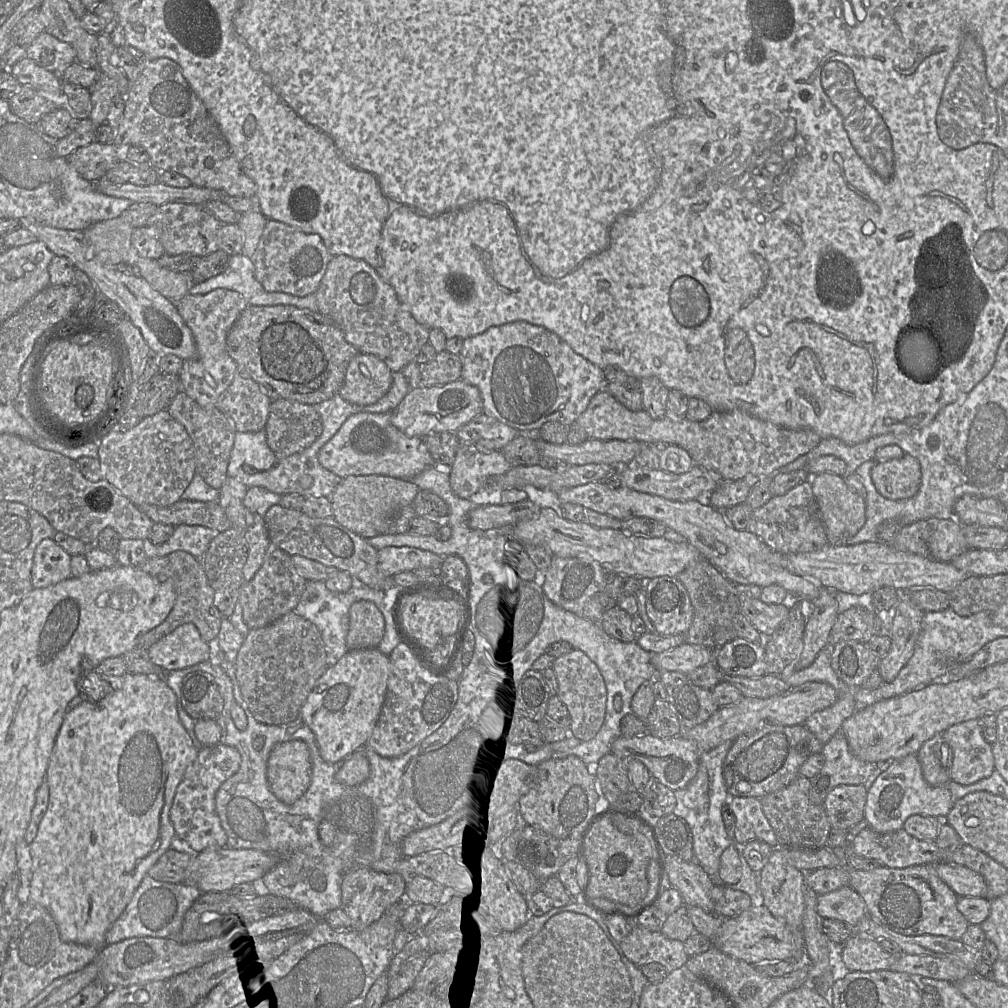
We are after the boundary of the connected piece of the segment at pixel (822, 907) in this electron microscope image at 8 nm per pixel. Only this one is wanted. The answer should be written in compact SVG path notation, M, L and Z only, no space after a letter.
M850 886L819 895L816 911L822 919L839 920L854 929L866 916L863 899Z

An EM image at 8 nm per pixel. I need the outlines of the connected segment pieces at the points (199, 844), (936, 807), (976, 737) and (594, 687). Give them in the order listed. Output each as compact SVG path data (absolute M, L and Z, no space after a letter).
M221 742L203 746L176 789L170 821L176 837L186 841L197 853L207 848L226 847L227 835L216 812L215 796L221 784L238 771L240 763L240 754L234 747Z
M910 754L892 760L889 767L878 775L867 790L864 819L868 827L885 834L903 828L904 822L911 815L932 816L942 820L954 802L945 785L934 787L924 780L917 755Z
M977 719L954 724L941 735L952 750L951 781L970 785L995 770L992 745L983 738Z
M571 649L555 658L552 669L557 679L556 695L570 715L570 731L580 741L594 738L603 725L606 711L606 687L596 664L581 650Z

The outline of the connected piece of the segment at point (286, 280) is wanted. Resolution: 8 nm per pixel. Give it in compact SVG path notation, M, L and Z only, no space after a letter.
M268 219L251 260L255 266L255 278L266 291L284 292L303 297L317 291L332 258L333 256L329 253L318 234L306 234L283 222Z

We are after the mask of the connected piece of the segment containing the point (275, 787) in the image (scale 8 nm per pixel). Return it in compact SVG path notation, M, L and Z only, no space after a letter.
M301 740L274 746L267 763L267 780L272 793L286 805L298 800L307 790L311 778L309 749Z

